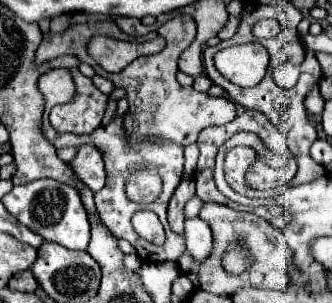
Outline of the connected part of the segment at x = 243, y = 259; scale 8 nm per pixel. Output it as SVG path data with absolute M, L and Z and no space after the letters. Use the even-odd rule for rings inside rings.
M235 244L235 246L231 246L229 252L225 254L223 266L225 266L225 270L229 270L231 274L239 274L239 272L243 272L243 270L249 266L249 258L247 258L245 250L241 250L241 246Z

